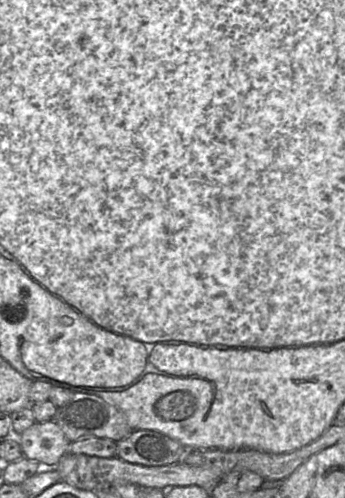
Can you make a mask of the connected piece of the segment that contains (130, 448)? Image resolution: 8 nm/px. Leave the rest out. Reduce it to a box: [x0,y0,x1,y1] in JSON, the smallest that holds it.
[116,430,187,466]

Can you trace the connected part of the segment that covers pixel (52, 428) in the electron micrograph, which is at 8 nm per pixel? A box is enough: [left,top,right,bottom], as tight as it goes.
[17,421,70,467]

